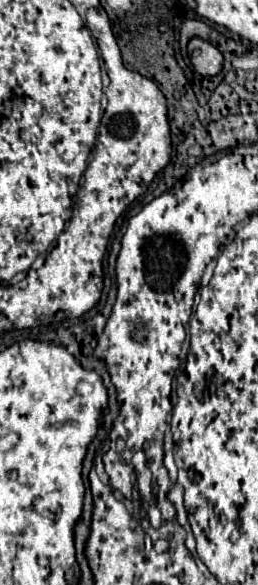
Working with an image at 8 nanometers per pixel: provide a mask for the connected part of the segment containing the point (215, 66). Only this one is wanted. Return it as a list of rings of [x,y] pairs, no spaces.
[[[195,37],[195,39],[189,41],[187,51],[189,51],[191,63],[193,63],[197,73],[213,77],[213,75],[217,75],[221,71],[223,55],[209,41],[203,41],[203,39]]]

